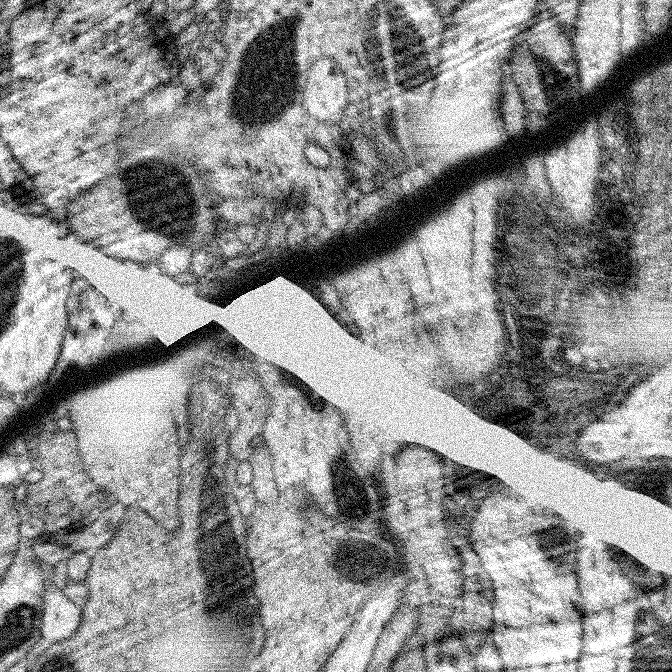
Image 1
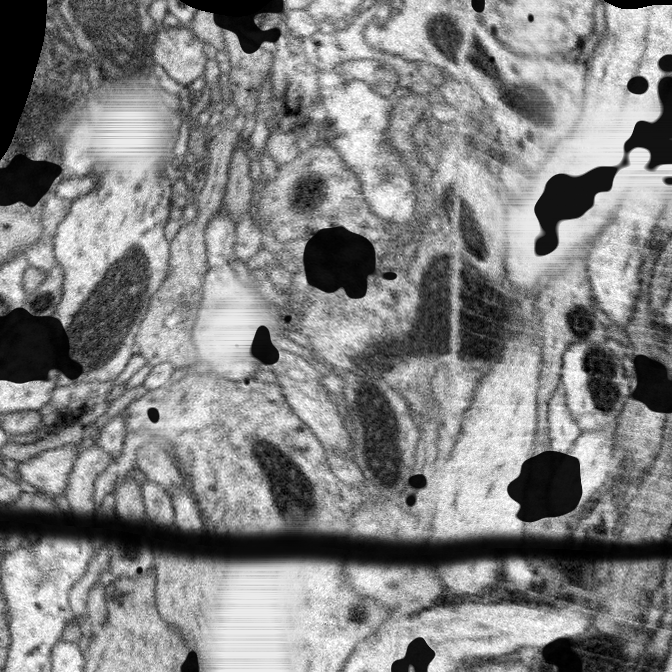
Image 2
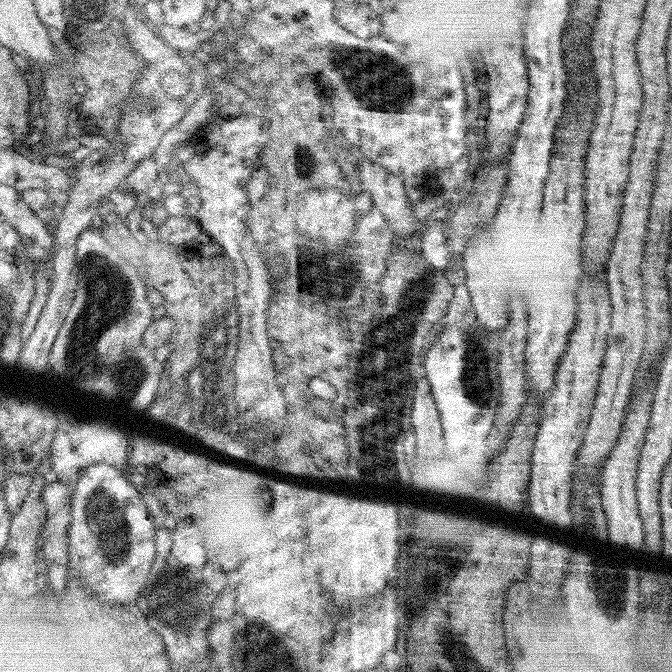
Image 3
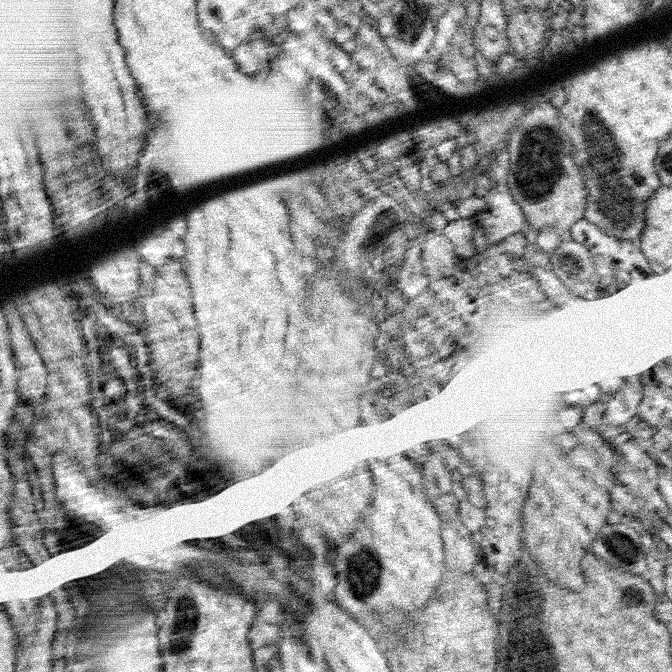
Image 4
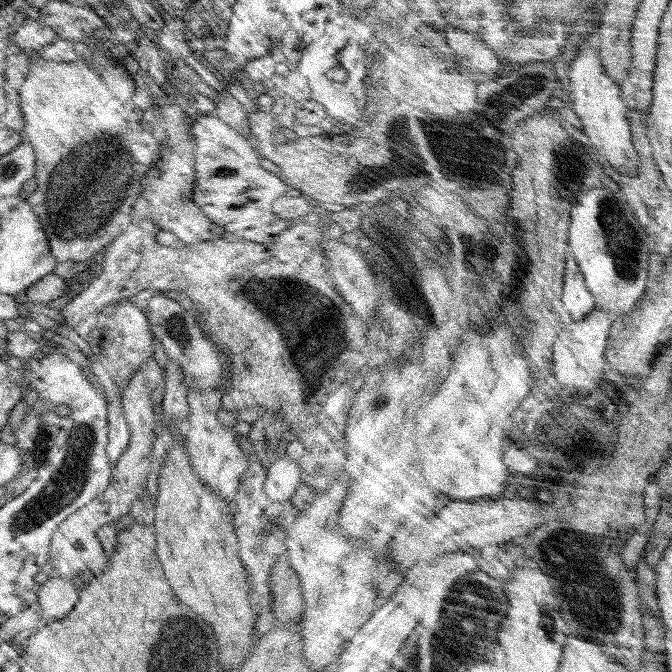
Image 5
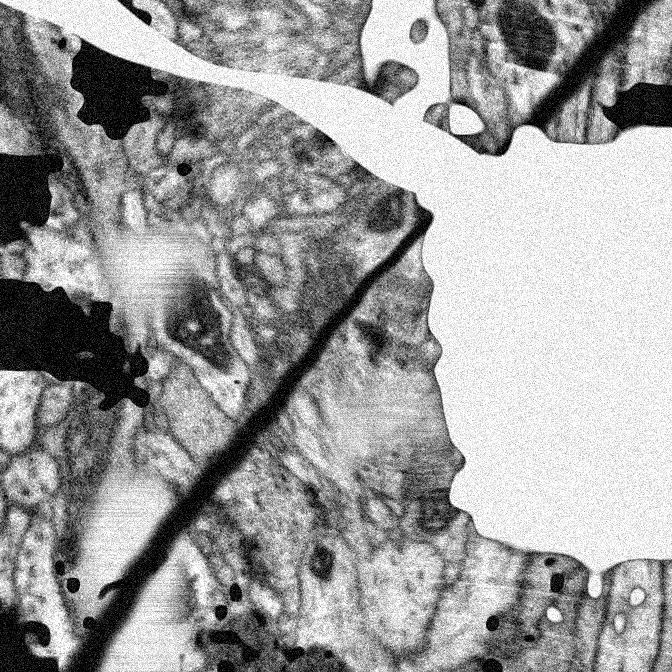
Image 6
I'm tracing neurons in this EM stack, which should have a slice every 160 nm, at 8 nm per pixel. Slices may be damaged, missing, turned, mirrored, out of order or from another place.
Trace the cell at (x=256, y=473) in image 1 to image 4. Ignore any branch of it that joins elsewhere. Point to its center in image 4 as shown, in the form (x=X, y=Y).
(x=458, y=552)

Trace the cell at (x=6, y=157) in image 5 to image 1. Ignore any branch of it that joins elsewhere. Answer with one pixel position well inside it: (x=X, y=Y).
(x=19, y=194)

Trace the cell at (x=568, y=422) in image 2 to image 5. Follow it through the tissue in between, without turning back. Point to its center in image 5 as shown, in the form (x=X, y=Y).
(x=578, y=299)

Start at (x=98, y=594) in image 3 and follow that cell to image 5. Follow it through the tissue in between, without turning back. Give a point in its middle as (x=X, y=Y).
(x=219, y=459)

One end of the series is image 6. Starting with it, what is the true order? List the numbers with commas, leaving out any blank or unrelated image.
6, 3, 5, 2, 4, 1

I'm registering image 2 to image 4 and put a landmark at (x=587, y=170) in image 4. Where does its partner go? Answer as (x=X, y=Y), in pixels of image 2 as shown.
(x=132, y=295)

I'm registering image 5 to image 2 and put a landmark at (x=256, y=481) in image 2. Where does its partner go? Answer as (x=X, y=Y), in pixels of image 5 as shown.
(x=272, y=325)

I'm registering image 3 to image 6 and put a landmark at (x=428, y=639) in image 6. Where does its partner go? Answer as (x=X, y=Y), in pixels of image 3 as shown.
(x=374, y=620)

